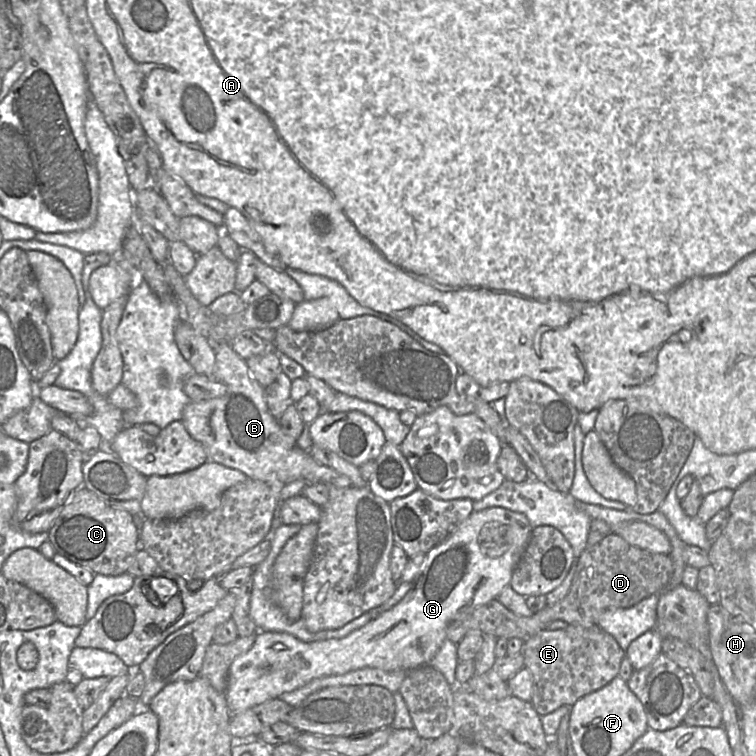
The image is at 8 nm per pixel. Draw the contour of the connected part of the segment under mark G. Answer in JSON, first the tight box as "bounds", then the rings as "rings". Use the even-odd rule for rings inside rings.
{"bounds":[225,507,532,714],"rings":[[[503,507],[473,511],[446,540],[426,554],[417,579],[399,603],[346,637],[303,642],[288,633],[257,629],[252,647],[235,658],[229,668],[225,694],[231,714],[279,698],[283,693],[301,688],[321,677],[343,675],[365,667],[384,671],[411,671],[427,665],[447,639],[446,630],[452,621],[498,598],[501,591],[510,584],[512,573],[526,549],[532,530],[528,518],[519,512]]]}

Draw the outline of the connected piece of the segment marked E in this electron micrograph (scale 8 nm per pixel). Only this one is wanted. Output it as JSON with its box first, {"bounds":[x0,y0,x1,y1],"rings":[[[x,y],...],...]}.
{"bounds":[522,625,625,716],"rings":[[[568,625],[566,629],[540,631],[524,641],[522,648],[524,667],[532,675],[532,706],[540,716],[544,716],[561,706],[573,705],[580,698],[606,686],[618,676],[625,654],[615,638],[598,625],[590,628]]]}

